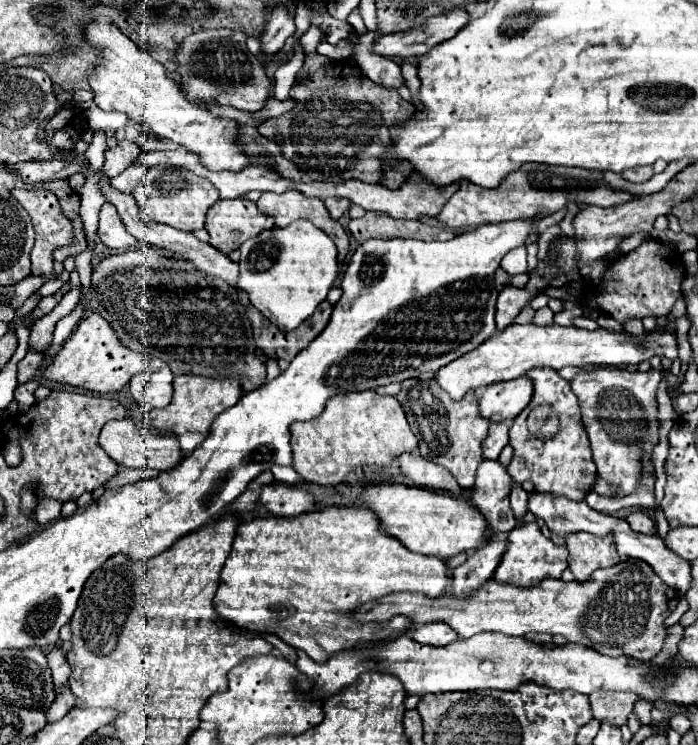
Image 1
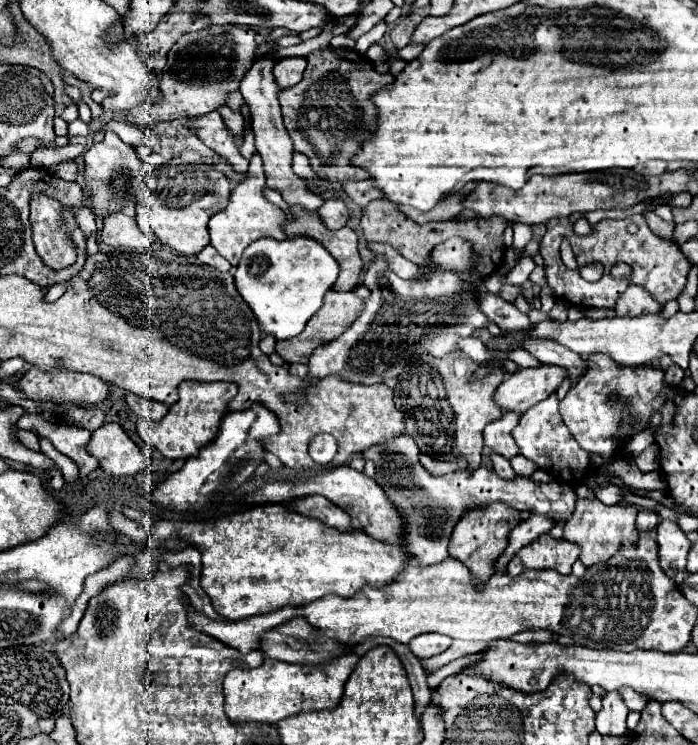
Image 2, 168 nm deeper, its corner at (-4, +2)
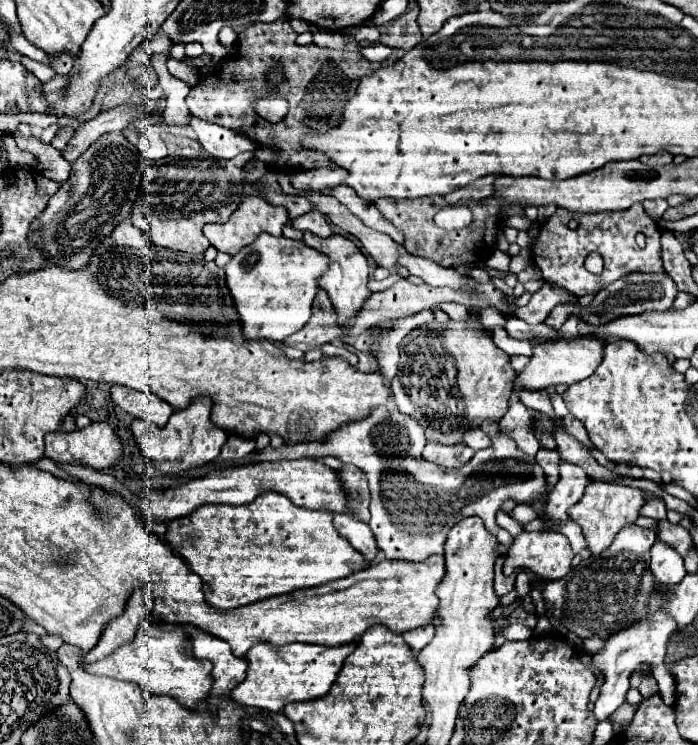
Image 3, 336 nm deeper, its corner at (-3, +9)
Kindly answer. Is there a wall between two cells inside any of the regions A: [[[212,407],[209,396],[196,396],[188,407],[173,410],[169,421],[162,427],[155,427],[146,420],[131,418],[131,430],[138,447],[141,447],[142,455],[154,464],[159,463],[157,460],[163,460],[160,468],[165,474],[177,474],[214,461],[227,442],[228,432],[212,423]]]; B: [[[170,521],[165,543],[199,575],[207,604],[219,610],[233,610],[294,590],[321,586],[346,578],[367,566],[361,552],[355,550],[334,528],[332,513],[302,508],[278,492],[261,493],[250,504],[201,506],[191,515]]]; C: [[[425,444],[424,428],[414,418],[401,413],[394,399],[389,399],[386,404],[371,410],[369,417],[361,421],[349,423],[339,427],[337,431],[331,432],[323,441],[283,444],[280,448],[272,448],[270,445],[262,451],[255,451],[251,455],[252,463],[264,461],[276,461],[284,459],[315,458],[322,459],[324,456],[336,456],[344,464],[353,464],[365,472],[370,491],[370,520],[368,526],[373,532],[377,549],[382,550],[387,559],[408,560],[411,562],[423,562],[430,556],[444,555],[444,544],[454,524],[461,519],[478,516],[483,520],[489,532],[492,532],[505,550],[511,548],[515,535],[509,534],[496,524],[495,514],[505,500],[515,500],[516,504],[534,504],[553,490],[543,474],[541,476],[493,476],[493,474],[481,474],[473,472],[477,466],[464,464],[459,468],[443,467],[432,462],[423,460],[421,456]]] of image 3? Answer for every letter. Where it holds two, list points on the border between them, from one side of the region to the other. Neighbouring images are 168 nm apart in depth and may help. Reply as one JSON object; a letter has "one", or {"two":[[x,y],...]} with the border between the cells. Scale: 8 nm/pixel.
{"A":"one","B":"one","C":"one"}

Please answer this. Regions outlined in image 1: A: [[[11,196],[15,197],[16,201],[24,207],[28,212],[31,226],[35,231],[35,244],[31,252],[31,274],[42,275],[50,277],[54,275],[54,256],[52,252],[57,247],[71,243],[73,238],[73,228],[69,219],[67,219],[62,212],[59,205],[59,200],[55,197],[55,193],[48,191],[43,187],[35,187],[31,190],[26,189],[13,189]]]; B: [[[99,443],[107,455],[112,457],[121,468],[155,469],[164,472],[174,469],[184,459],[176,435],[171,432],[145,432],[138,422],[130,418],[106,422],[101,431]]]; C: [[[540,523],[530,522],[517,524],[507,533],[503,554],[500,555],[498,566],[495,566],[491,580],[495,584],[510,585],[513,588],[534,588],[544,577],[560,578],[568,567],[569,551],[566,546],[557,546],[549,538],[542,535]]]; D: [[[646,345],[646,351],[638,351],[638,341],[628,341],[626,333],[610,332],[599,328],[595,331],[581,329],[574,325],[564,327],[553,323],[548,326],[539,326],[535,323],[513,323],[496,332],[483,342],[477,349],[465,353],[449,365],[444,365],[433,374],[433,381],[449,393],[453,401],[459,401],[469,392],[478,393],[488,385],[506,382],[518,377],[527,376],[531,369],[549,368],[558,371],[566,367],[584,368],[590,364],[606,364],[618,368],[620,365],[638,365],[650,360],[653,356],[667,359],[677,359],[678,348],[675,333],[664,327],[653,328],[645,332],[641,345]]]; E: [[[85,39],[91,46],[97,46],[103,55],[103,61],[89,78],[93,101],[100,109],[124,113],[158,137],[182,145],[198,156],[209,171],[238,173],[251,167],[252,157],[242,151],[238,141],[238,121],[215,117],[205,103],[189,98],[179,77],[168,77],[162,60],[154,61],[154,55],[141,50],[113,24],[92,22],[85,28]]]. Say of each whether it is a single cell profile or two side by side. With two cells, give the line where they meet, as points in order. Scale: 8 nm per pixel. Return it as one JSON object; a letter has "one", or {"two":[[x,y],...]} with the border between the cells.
{"A":"one","B":"one","C":"one","D":"one","E":"one"}

